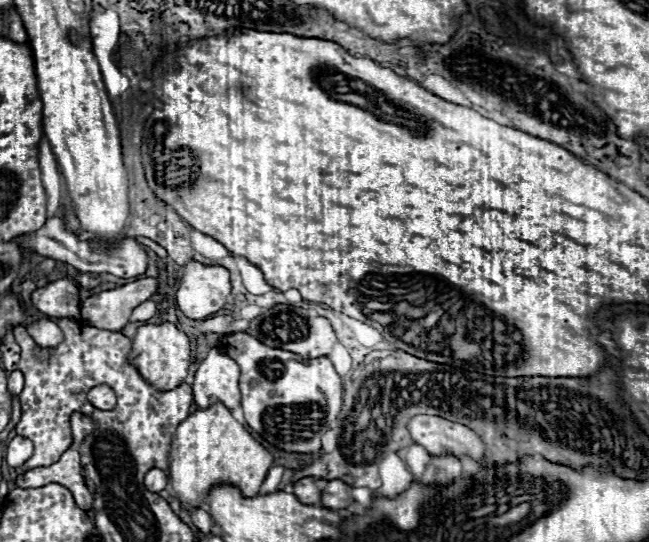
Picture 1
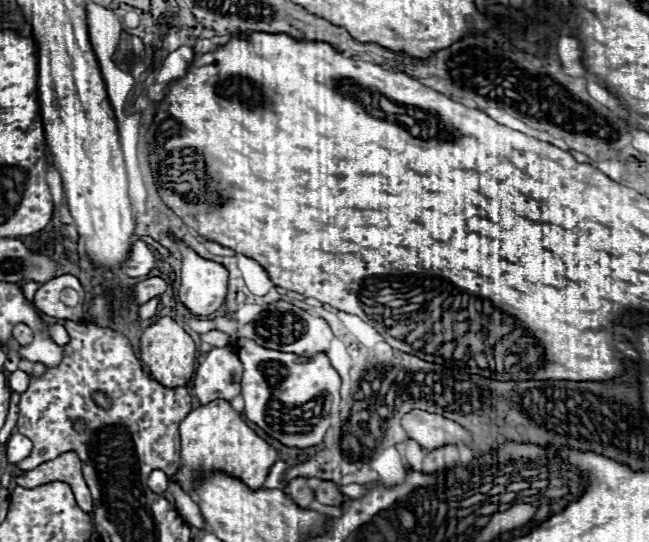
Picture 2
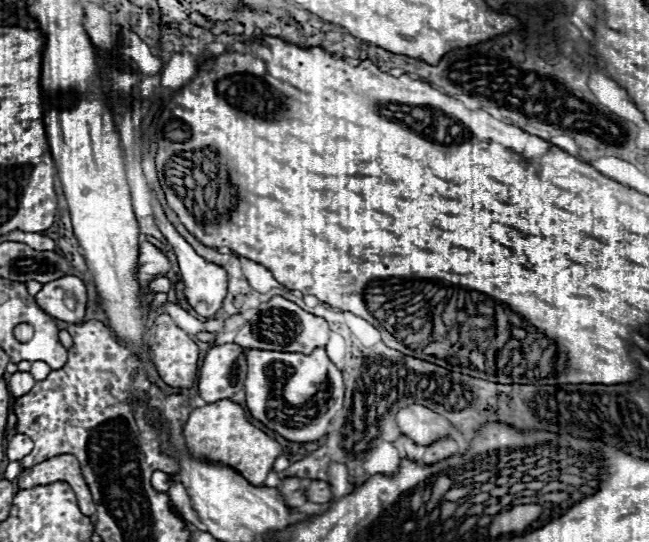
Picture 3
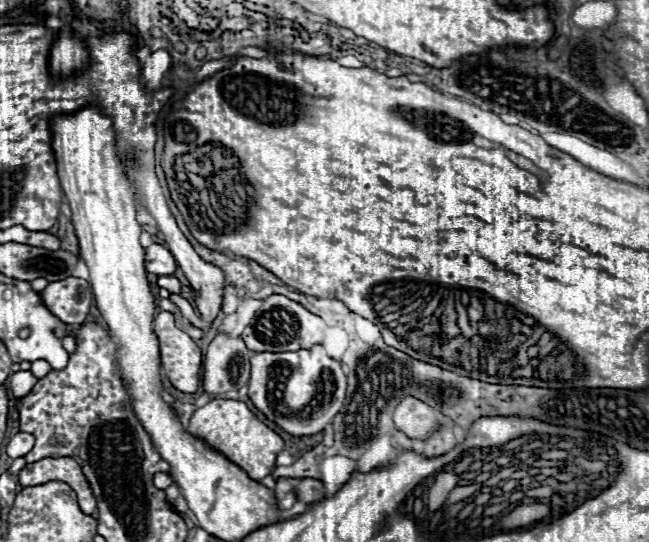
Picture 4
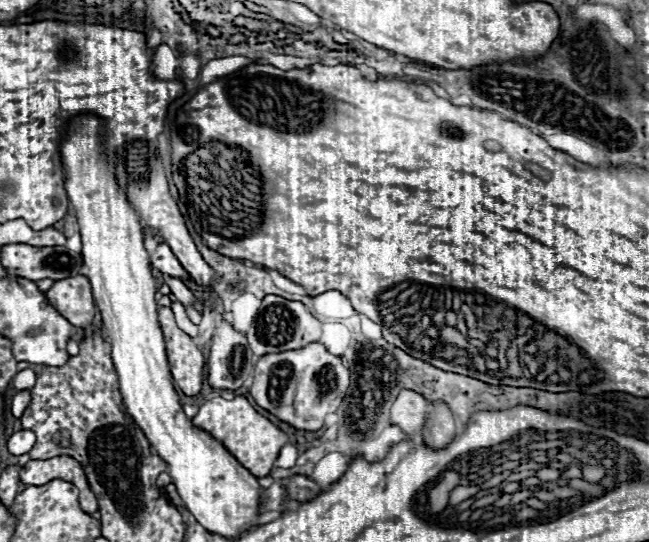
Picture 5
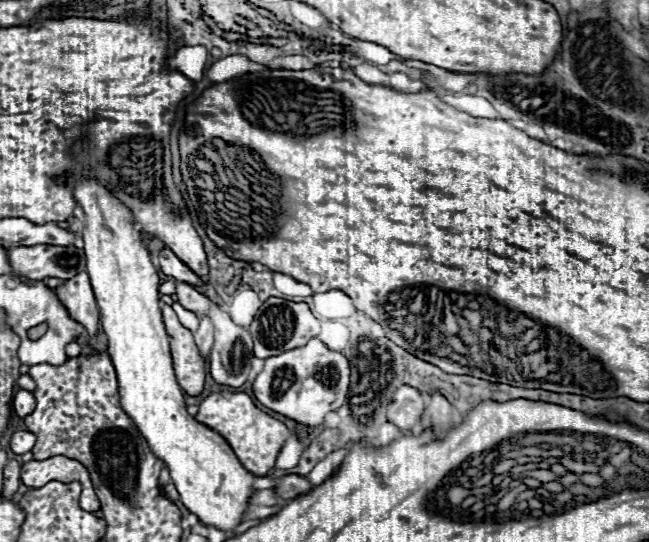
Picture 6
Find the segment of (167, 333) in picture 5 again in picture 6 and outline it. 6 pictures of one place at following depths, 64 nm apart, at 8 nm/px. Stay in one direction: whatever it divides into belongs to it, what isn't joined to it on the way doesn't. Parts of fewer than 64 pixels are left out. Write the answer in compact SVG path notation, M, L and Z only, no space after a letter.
M162 306L162 316L164 316L166 332L170 336L170 350L172 350L178 384L186 394L198 396L204 388L206 360L200 356L192 332L180 324L172 306Z

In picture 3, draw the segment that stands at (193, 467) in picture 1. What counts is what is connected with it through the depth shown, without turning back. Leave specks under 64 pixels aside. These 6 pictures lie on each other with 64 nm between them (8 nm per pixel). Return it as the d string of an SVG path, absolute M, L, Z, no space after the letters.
M218 400L218 402L192 410L188 422L184 424L184 438L186 438L188 450L196 458L228 464L234 470L238 470L254 486L264 484L266 476L272 472L274 460L282 454L282 446L264 430L256 428L248 420L246 410L232 400Z

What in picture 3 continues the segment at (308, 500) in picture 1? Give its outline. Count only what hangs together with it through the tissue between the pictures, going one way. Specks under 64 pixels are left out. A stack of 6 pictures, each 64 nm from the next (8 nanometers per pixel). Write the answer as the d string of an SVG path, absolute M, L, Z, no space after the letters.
M284 478L282 486L278 490L280 490L286 506L290 506L290 508L296 508L306 502L304 488L300 486L300 478Z

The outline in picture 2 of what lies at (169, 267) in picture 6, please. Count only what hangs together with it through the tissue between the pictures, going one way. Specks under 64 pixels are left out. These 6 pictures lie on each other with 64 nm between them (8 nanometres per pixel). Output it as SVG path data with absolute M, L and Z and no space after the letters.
M136 240L134 246L132 246L132 252L130 252L130 258L128 262L122 266L122 274L130 276L130 278L136 278L136 276L148 276L154 266L156 266L158 258L154 254L154 250L142 242L142 240Z

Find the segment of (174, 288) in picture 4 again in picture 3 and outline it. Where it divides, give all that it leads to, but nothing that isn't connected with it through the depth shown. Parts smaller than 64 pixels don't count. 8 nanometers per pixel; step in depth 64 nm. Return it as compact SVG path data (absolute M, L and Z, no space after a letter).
M156 276L156 278L148 284L148 288L150 288L152 292L168 292L168 290L174 288L174 284L172 284L170 278L166 278L166 276Z

